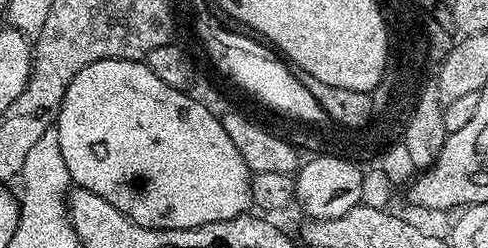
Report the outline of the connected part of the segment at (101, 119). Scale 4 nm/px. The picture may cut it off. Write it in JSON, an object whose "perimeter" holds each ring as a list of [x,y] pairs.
{"perimeter":[[[104,57],[99,63],[91,63],[87,67],[83,67],[83,71],[79,71],[79,75],[75,75],[75,79],[71,79],[71,83],[63,95],[63,107],[57,116],[55,128],[59,135],[59,148],[63,150],[63,160],[67,163],[70,182],[76,188],[95,191],[95,195],[99,195],[99,199],[107,199],[107,203],[111,203],[111,207],[119,207],[119,211],[123,215],[127,215],[132,221],[143,227],[190,229],[199,227],[203,223],[215,223],[223,219],[242,216],[248,210],[245,208],[250,208],[251,174],[243,155],[239,155],[239,151],[235,151],[235,143],[231,143],[230,137],[227,136],[221,118],[207,111],[207,108],[196,102],[186,90],[167,87],[167,83],[163,83],[163,79],[159,79],[159,75],[155,75],[155,71],[151,71],[144,60],[120,61]]]}

